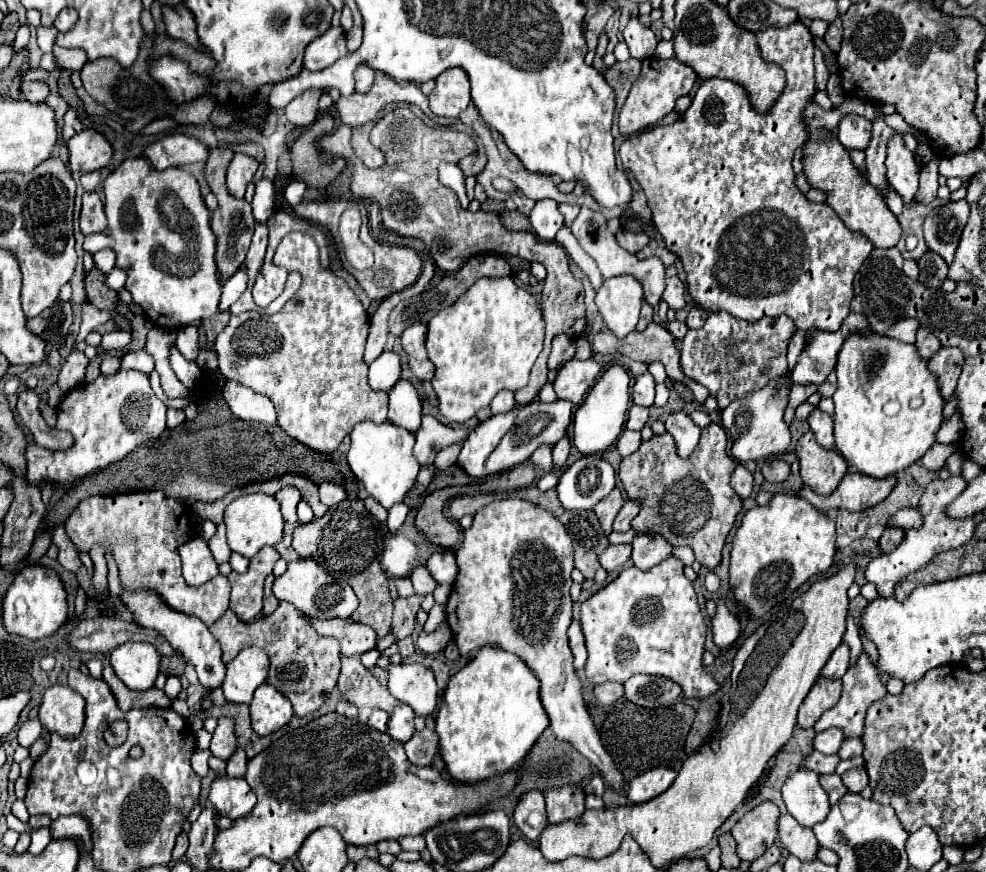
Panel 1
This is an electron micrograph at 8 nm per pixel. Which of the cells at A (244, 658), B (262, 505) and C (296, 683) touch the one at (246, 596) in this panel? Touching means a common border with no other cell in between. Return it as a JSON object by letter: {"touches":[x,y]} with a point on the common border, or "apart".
{"A":"apart","B":{"touches":[262,548]},"C":{"touches":[239,619]}}

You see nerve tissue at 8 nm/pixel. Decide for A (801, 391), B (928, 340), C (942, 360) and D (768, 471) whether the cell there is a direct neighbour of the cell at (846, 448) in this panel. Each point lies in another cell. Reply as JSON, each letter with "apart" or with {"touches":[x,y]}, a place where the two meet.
{"A":"apart","B":{"touches":[918,353]},"C":{"touches":[937,380]},"D":"apart"}

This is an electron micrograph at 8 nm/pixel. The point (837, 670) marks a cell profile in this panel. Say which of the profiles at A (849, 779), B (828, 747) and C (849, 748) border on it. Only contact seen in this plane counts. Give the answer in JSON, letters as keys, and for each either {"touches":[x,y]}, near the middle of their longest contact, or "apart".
{"A":"apart","B":"apart","C":"apart"}

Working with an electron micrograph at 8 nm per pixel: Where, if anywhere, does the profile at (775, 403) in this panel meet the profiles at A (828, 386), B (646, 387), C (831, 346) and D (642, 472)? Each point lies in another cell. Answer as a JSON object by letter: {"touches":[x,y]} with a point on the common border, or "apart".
{"A":"apart","B":"apart","C":{"touches":[799,359]},"D":{"touches":[728,444]}}

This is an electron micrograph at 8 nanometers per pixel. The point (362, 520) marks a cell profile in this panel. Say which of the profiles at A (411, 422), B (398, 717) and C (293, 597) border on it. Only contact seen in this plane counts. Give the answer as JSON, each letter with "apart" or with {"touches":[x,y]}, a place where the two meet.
{"A":"apart","B":"apart","C":{"touches":[336,579]}}

